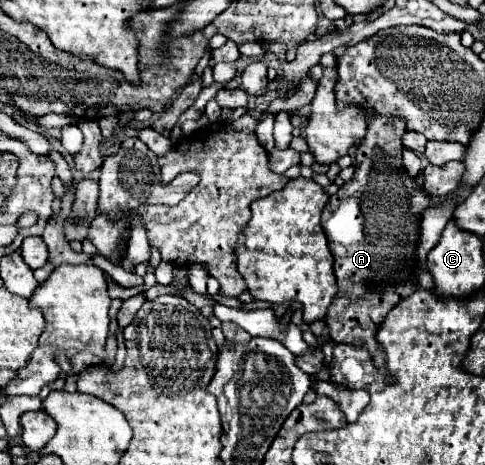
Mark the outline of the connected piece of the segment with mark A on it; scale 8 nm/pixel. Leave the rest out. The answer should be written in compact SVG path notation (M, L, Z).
M370 116L368 130L360 146L356 148L354 162L354 178L346 182L334 196L328 200L326 214L322 212L322 228L328 236L328 244L334 256L334 272L338 280L338 296L326 314L326 324L330 328L330 336L336 342L354 344L366 348L372 356L372 362L386 380L392 380L386 368L386 352L376 340L376 332L388 312L406 296L410 296L418 288L418 242L420 242L420 222L424 210L432 206L430 196L416 184L416 180L402 168L402 134L406 132L404 120L396 116Z

